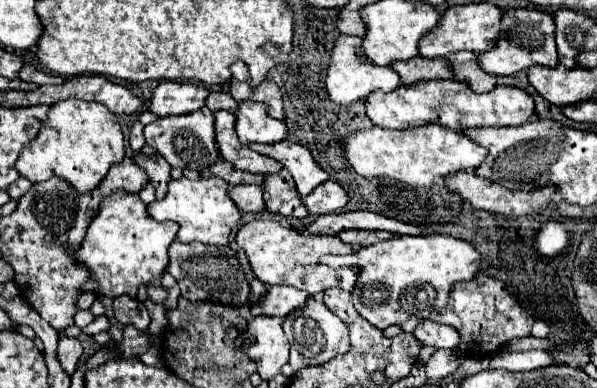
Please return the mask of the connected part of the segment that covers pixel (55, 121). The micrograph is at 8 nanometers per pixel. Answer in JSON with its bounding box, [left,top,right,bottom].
[16,100,124,192]

